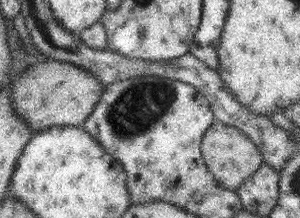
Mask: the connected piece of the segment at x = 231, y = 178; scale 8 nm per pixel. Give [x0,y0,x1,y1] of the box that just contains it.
[201,120,264,191]

